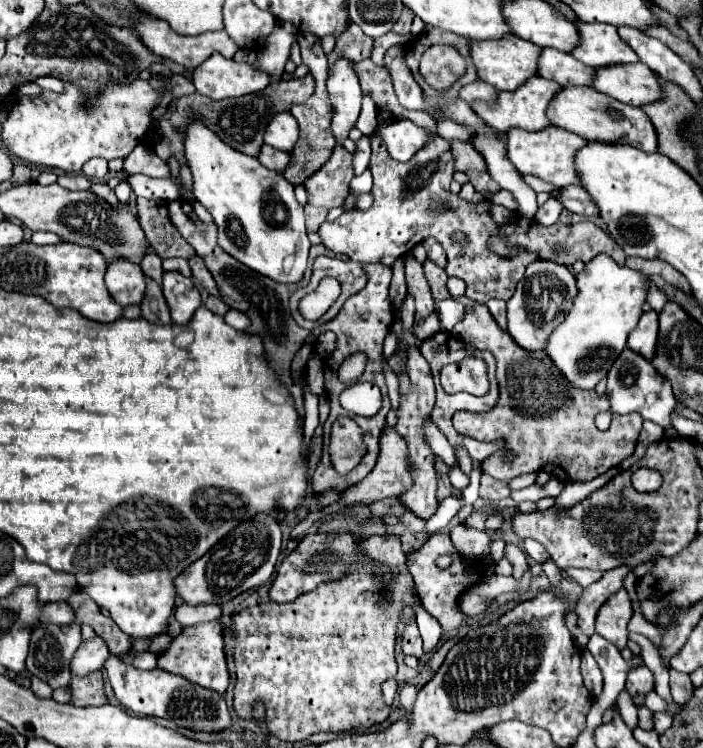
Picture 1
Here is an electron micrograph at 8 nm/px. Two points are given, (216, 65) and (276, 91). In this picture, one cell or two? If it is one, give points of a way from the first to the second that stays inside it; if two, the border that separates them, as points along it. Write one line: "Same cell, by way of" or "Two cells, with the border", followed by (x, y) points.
Two cells, with the border (197, 91), (211, 100), (221, 101), (227, 98), (240, 98), (247, 94), (262, 92), (269, 86), (271, 80)

